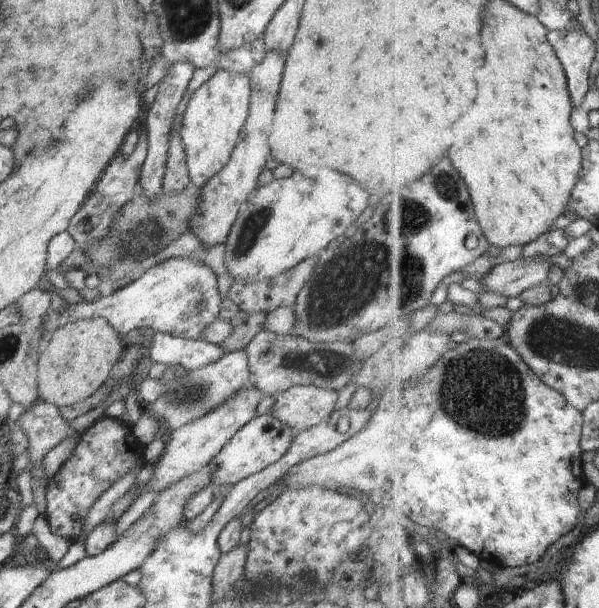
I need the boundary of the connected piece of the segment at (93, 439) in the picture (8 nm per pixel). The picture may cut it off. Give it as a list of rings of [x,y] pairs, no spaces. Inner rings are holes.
[[[103,416],[80,435],[71,455],[46,485],[47,526],[54,535],[80,541],[84,521],[98,497],[118,479],[145,462],[145,447],[133,435],[133,427],[118,418]]]

